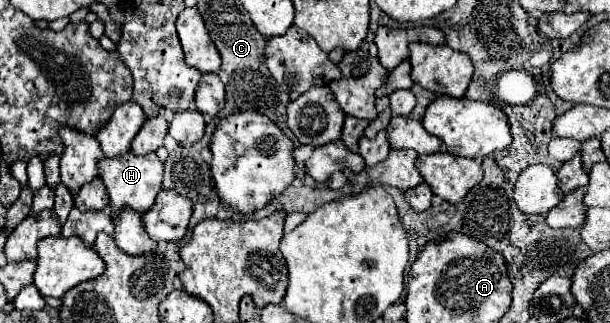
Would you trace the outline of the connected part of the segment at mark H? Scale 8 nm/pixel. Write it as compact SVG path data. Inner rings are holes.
M127 151L127 153L117 155L117 157L103 157L99 161L99 175L107 187L109 207L113 209L113 213L125 205L133 207L139 213L145 213L153 205L157 193L161 191L163 163L159 161L159 157L155 153L135 155L133 151Z

